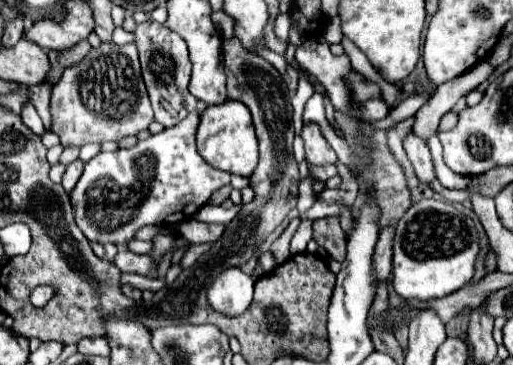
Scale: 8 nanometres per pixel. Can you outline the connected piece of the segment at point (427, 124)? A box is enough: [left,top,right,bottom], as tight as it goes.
[413,61,493,141]

